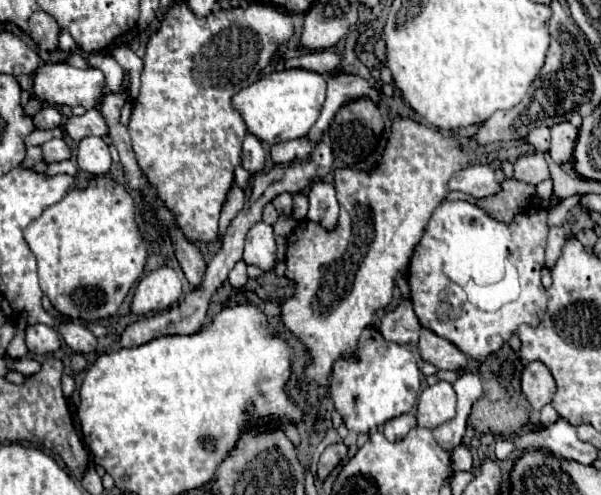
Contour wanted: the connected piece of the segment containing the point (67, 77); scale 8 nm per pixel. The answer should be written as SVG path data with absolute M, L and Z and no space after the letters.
M55 62L55 64L41 64L37 66L37 70L31 74L31 86L27 90L27 94L35 100L41 100L45 104L51 106L85 106L95 108L103 96L101 92L101 84L103 84L103 72L97 68L89 68L89 70L79 70L71 64L65 62Z

